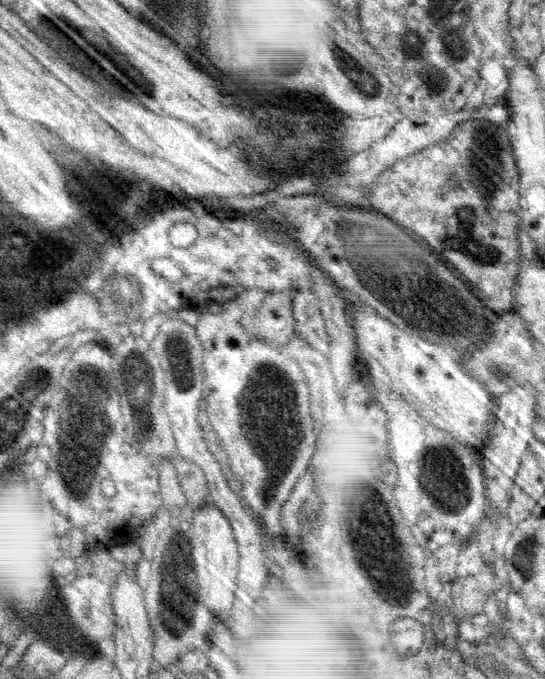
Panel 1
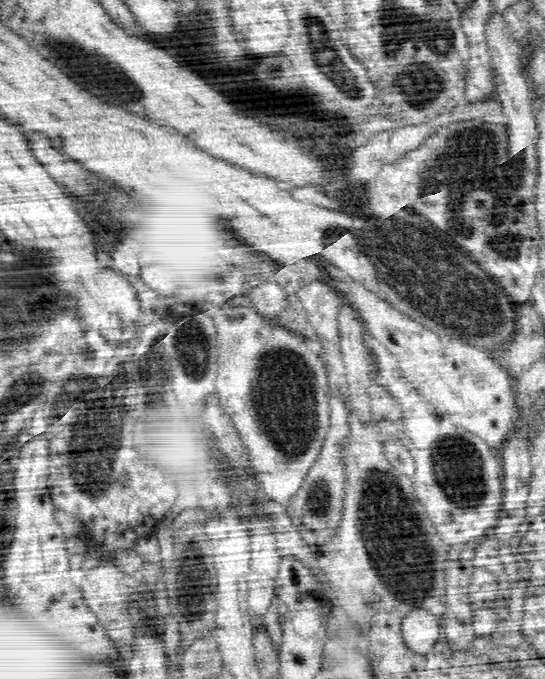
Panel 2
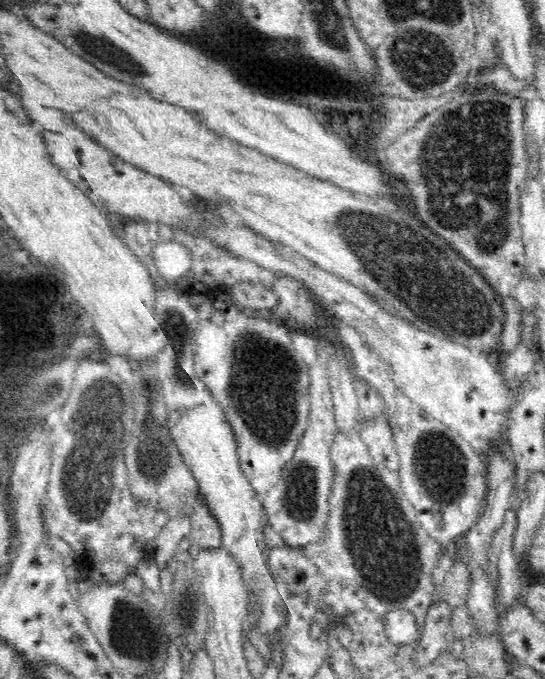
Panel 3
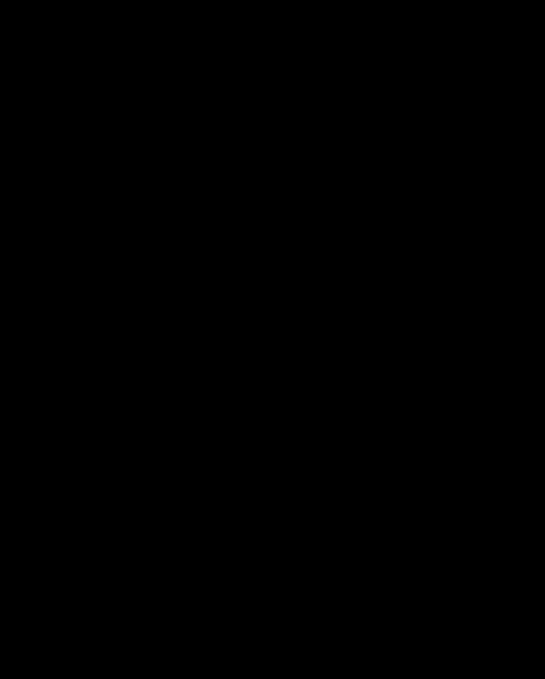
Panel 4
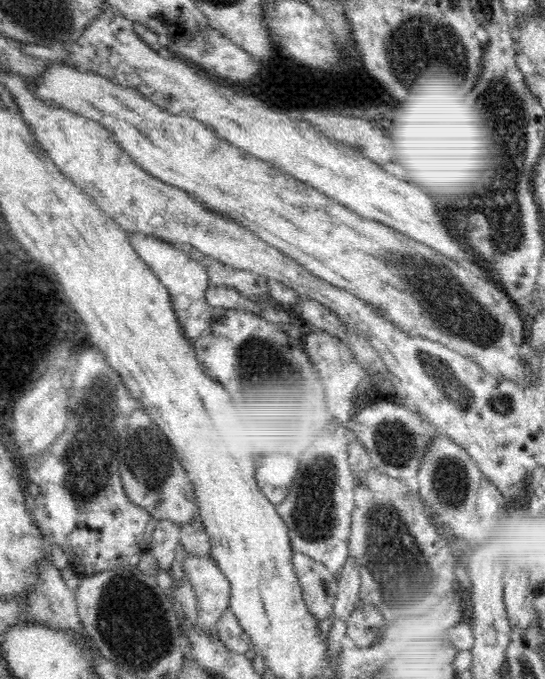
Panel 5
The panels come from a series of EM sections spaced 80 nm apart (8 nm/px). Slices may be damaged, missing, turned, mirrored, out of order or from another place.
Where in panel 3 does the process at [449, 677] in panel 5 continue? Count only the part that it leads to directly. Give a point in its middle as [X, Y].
[438, 636]

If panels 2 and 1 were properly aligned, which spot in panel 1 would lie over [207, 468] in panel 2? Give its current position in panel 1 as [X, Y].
[194, 476]

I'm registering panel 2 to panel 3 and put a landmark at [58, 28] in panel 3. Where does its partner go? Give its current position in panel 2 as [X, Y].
[52, 49]

